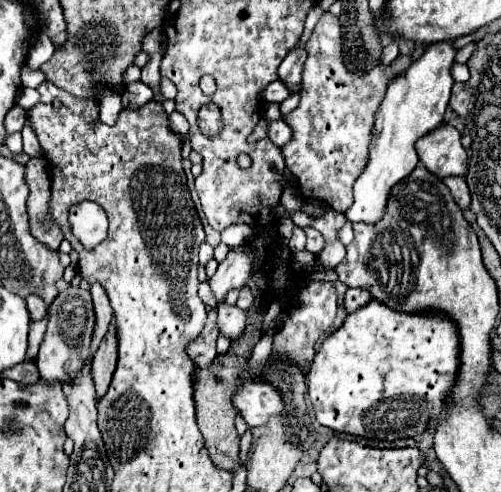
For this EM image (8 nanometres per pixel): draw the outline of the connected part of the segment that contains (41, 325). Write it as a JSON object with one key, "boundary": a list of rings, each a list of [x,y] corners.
{"boundary":[[[45,315],[43,321],[39,321],[37,325],[31,325],[29,327],[29,351],[27,351],[27,361],[33,361],[37,357],[37,351],[39,351],[39,345],[45,337],[45,331],[47,331],[47,321],[49,321],[49,315]]]}

